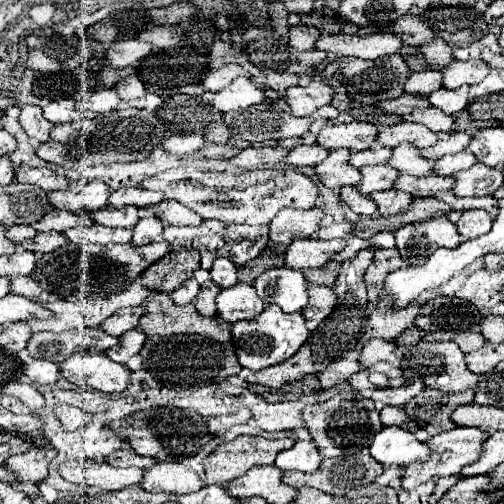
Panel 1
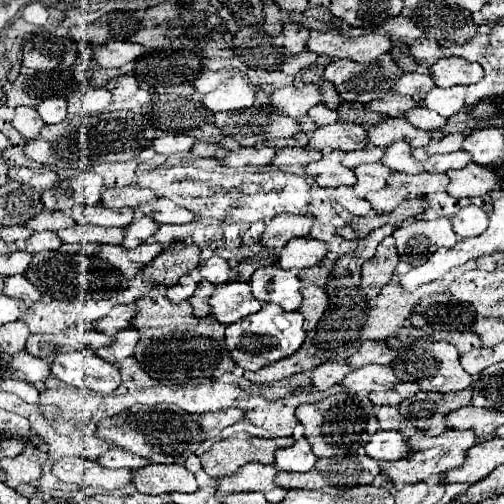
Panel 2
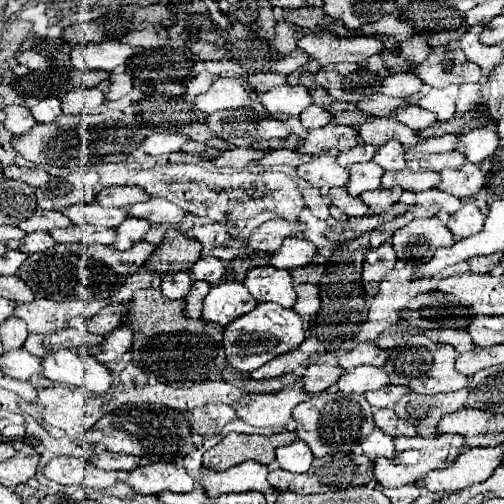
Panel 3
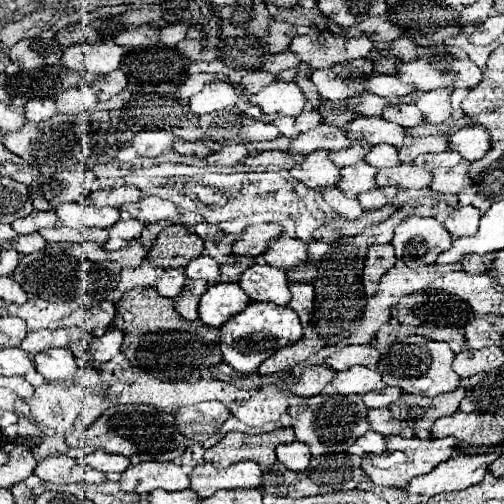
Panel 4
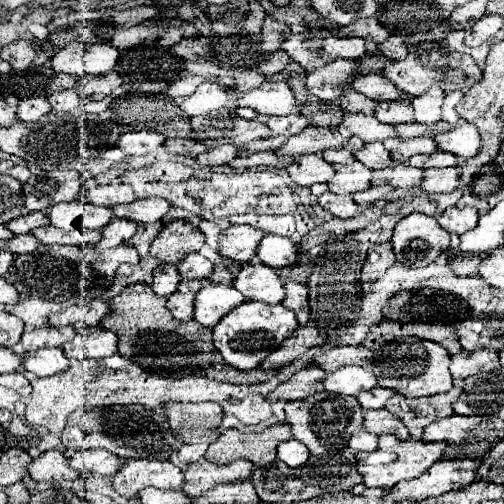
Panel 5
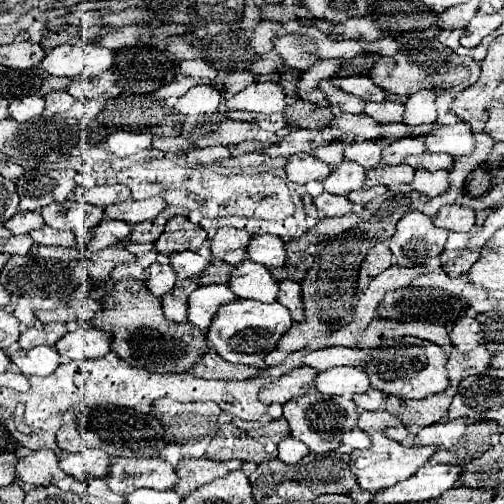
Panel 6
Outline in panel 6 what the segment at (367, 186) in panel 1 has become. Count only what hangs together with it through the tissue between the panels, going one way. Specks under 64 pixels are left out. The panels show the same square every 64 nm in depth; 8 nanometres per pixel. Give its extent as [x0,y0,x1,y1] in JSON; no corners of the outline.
[322,162,366,194]

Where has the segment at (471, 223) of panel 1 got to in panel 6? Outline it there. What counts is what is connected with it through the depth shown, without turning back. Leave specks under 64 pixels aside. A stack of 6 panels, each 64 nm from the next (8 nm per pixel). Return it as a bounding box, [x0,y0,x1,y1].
[434,204,474,232]

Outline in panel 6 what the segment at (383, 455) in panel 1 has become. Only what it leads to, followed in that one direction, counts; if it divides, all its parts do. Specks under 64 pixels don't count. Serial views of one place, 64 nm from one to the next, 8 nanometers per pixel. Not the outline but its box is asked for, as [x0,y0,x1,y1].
[342,428,370,450]

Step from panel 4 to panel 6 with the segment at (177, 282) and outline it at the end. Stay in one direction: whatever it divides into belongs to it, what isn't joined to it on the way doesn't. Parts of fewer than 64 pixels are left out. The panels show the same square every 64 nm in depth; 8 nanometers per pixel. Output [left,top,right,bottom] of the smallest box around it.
[146,264,176,298]

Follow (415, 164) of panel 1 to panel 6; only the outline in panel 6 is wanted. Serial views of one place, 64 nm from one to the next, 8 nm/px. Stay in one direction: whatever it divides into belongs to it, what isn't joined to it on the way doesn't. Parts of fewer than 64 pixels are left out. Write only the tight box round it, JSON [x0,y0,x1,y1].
[344,140,382,170]

